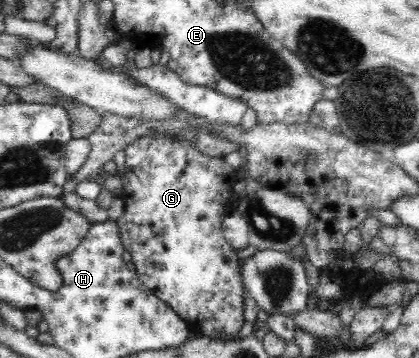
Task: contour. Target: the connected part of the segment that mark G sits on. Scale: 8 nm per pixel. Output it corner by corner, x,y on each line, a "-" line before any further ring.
141,136
137,138
131,145
128,145
124,149
126,154
126,169
129,170
129,175
133,175
129,179
129,183
132,185
129,187
131,191
123,193
125,210
121,216
116,220
120,237
123,241
125,251
129,251
131,254
131,260
135,265
135,271
139,276
139,281
143,282
143,285
151,290
157,298
162,302
165,302
167,306
171,307
173,311
185,322
191,329
191,333
199,334
201,336
207,336
213,340
223,340
222,335
231,337
229,340
236,339
239,331
245,323
244,313
244,297
246,295
244,285
242,284
242,275
240,272
240,259
237,258
237,254
231,248
231,245
225,240
222,235
221,227
223,217
229,215
234,209
232,208
229,195
233,190
233,186
237,181
241,179
238,172
225,163
223,157
209,157
205,154
201,154
197,148
189,146
189,144
181,144
181,142
175,142
169,140
169,138
153,138
151,136

